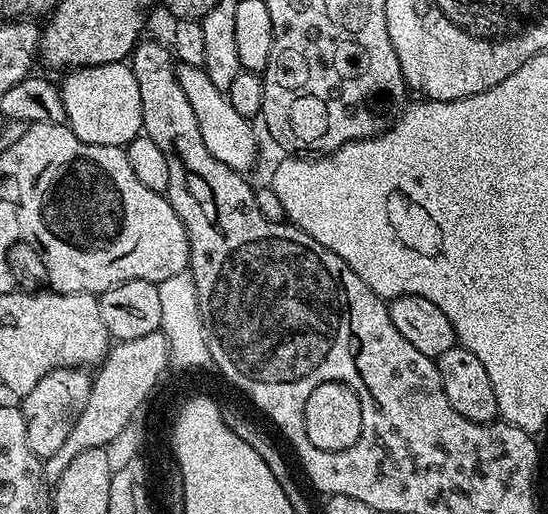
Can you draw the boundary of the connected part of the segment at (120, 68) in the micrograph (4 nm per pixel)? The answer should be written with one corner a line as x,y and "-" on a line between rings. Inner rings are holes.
126,62
83,66
81,70
69,71
63,78
66,79
61,79
60,89
66,109
66,122
70,131
80,140
84,140
88,144
104,144
105,146
126,148
134,138
143,133
140,84
136,84
136,76

